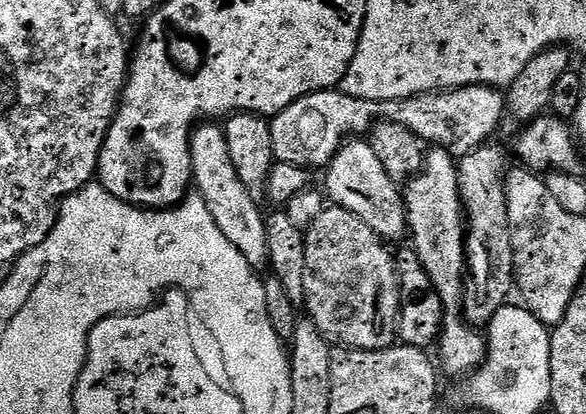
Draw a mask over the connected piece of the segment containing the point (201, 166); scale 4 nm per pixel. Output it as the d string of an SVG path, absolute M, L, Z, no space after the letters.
M202 123L190 134L190 158L192 159L192 181L196 192L208 203L208 211L212 211L212 219L216 227L248 259L255 271L265 270L270 264L270 248L268 247L267 218L258 210L259 202L244 187L240 175L236 171L236 163L232 163L232 155L228 155L228 139L226 130L218 123Z

